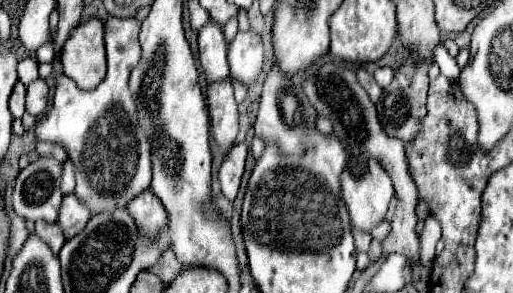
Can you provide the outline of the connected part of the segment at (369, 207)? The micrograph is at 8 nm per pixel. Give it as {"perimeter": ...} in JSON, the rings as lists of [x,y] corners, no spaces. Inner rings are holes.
{"perimeter":[[[358,155],[348,159],[346,169],[342,173],[342,199],[348,207],[354,229],[362,233],[372,233],[372,229],[384,221],[392,197],[394,197],[394,187],[390,183],[390,177],[380,167],[380,163],[376,163],[376,159],[368,155]]]}

